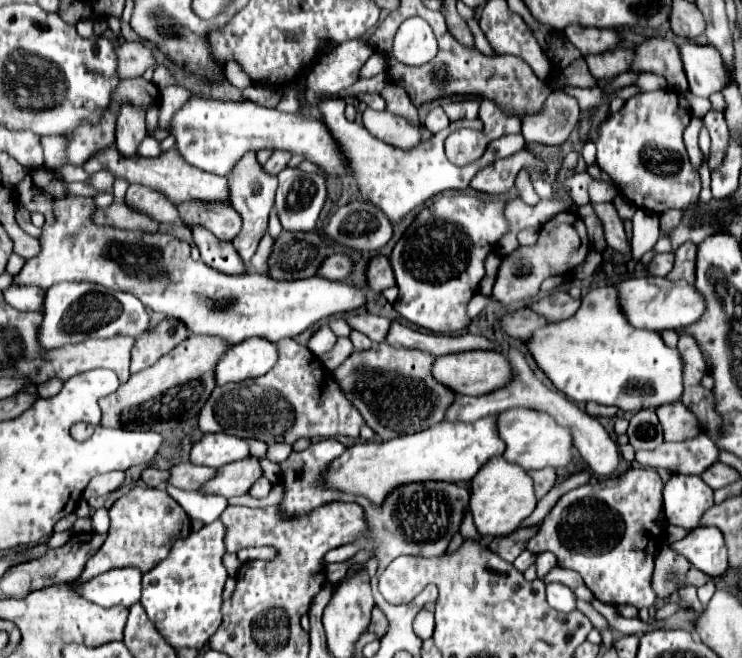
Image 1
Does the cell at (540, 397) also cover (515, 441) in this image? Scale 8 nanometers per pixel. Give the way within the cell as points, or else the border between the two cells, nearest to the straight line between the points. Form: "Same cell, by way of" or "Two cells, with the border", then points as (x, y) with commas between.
Two cells, with the border (498, 415), (510, 408), (517, 407), (547, 412), (562, 426), (567, 426), (572, 431), (575, 447)

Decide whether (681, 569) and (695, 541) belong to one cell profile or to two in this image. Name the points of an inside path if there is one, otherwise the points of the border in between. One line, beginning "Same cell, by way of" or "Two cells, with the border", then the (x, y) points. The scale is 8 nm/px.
Two cells, with the border (670, 545), (670, 548), (676, 554), (686, 557), (687, 561), (695, 566), (695, 569), (711, 576), (711, 579)

